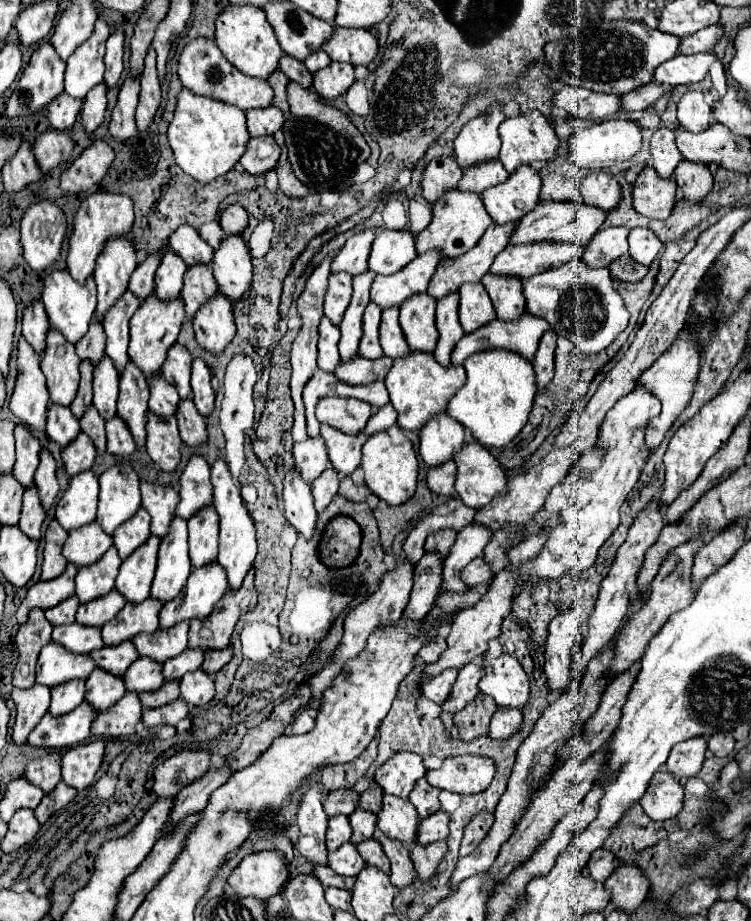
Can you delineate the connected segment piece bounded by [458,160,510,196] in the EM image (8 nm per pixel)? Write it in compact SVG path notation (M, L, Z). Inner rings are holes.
M492 160L492 162L480 164L476 168L464 170L464 176L462 176L458 188L462 192L476 192L480 196L484 190L508 180L508 176L510 174L504 170L500 160Z

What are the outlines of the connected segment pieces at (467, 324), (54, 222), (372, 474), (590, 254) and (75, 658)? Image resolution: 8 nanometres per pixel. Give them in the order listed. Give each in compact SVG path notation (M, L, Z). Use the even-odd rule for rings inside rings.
M480 282L462 284L458 294L460 294L458 314L460 314L460 324L466 334L474 332L476 328L482 328L484 324L490 324L496 318L490 296L488 292L484 292L484 286Z
M50 200L32 204L26 210L20 222L22 248L24 260L30 264L34 272L40 274L58 262L66 230L68 224L64 212Z
M378 432L376 436L370 436L370 440L362 448L362 470L366 474L366 486L390 506L400 506L408 502L416 492L418 460L410 440L402 444L392 444L388 432Z
M604 228L592 236L584 250L584 262L590 268L608 268L616 258L628 252L626 228Z
M50 642L40 652L36 684L54 688L68 680L86 680L94 668L96 668L96 664L92 662L90 656L72 654L64 648L60 648L60 644Z

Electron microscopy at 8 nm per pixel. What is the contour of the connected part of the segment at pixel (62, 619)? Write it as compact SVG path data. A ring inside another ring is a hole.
M72 596L64 602L60 602L58 606L46 610L46 618L52 626L60 626L60 624L72 624L74 622L74 616L76 616L76 610L78 610L78 598Z

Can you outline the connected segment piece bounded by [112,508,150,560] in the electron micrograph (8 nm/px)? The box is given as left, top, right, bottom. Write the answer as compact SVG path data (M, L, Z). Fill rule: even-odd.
M140 508L132 520L124 522L114 532L112 538L120 558L126 560L134 552L134 548L140 548L142 544L146 544L148 536L150 536L150 516L144 508Z

